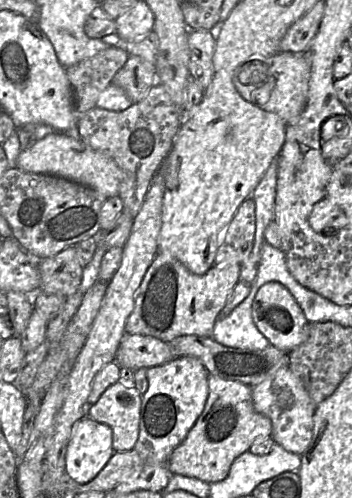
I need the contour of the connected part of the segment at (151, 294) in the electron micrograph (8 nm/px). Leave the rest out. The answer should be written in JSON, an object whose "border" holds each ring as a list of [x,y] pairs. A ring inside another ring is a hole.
{"border":[[[158,252],[136,293],[135,306],[127,319],[125,331],[127,334],[152,336],[164,342],[170,342],[184,335],[213,337],[214,325],[239,281],[240,265],[238,264],[231,264],[224,268],[214,265],[205,274],[196,275],[173,256]]]}

